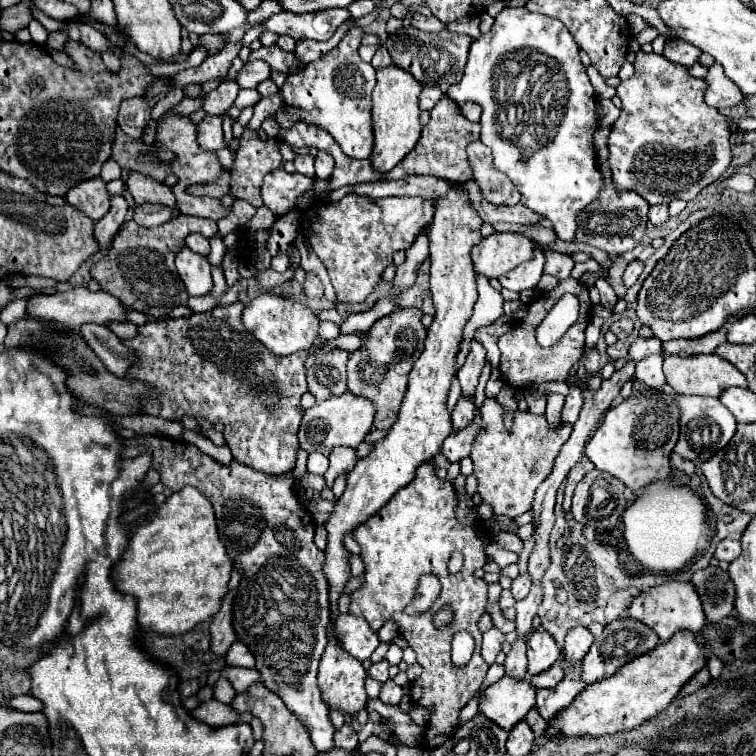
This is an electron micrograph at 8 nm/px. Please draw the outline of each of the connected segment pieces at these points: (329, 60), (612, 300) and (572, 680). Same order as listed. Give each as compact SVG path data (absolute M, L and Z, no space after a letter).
M350 28L340 44L316 62L310 62L302 72L290 74L282 86L284 102L302 108L302 120L322 126L340 144L348 158L364 160L374 152L374 128L372 128L372 90L376 84L372 64L362 62L358 46L362 28Z
M599 278L596 281L595 286L598 288L601 294L600 304L607 308L609 311L612 311L618 301L618 297L614 290L602 278Z
M578 664L576 668L568 670L568 674L562 678L558 686L538 690L536 702L540 716L550 724L556 718L556 714L568 708L582 690L584 690L584 682L580 682L580 664Z

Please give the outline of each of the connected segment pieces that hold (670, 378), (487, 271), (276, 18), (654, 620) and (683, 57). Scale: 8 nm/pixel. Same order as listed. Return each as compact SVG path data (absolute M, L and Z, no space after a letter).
M668 354L664 356L664 376L668 386L676 394L698 394L698 396L720 396L730 386L746 388L746 378L742 372L736 370L728 360L720 358L718 354L692 354L692 356L678 356Z
M494 232L482 238L470 252L476 274L500 278L518 264L532 258L534 242L522 234Z
M332 8L332 10L320 10L320 12L308 12L308 14L280 12L260 22L260 26L276 34L288 34L296 40L302 40L302 38L328 40L334 36L336 28L344 24L348 18L350 18L348 8Z
M666 582L666 584L650 588L648 592L642 592L640 596L632 598L630 606L626 608L626 616L652 628L658 634L660 642L666 642L668 638L674 636L674 632L678 632L682 628L688 628L692 632L700 632L702 626L706 624L698 594L690 582Z
M666 40L666 48L664 48L664 56L676 64L684 64L684 66L692 66L698 62L702 50L696 50L696 46L688 44L688 42L676 42L676 40Z

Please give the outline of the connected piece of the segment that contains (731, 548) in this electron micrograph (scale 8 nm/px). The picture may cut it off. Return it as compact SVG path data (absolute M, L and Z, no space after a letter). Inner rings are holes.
M726 538L716 546L716 554L718 560L726 560L732 562L734 558L740 556L740 540L738 538Z

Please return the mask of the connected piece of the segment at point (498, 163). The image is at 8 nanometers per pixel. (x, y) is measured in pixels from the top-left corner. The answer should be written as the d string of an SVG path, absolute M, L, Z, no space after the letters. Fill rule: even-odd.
M504 8L492 30L472 42L464 76L448 88L448 96L482 106L480 142L492 150L494 166L518 186L524 206L548 218L560 240L572 242L578 212L598 198L602 176L594 152L596 94L568 28L544 14ZM510 54L514 70L502 74L502 58Z

